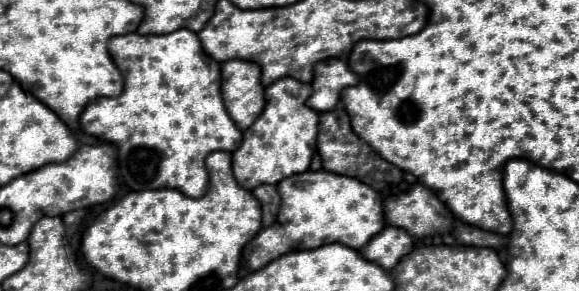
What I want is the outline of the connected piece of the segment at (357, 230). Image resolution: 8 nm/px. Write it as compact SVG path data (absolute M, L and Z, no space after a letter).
M307 170L281 180L277 184L277 192L281 196L281 206L275 222L263 228L243 248L243 268L247 272L263 268L281 254L293 250L311 250L333 242L359 250L359 246L365 246L385 226L381 194L355 178L327 170Z

